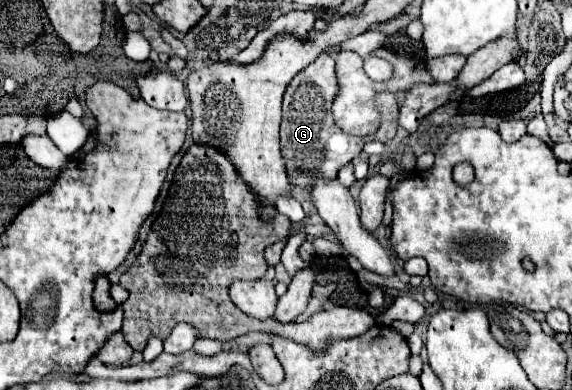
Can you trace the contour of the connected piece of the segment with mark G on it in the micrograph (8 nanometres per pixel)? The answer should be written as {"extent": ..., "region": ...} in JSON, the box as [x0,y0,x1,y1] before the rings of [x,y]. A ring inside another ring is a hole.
{"extent":[281,57,397,189],"region":[[[319,57],[307,69],[299,71],[287,85],[283,97],[283,123],[281,123],[281,153],[287,165],[287,177],[291,185],[299,189],[311,189],[319,179],[333,181],[343,165],[349,165],[369,141],[389,141],[397,131],[397,99],[391,93],[391,115],[383,115],[381,125],[375,133],[365,137],[355,137],[343,133],[331,115],[331,105],[339,93],[335,77],[335,59]]]}

